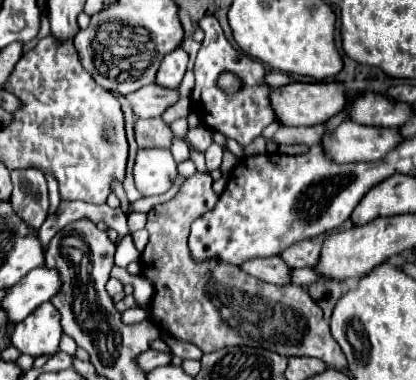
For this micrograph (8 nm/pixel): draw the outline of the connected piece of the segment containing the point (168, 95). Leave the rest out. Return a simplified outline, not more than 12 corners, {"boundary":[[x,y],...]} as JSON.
{"boundary":[[147,85],[127,95],[137,117],[159,117],[177,89]]}

